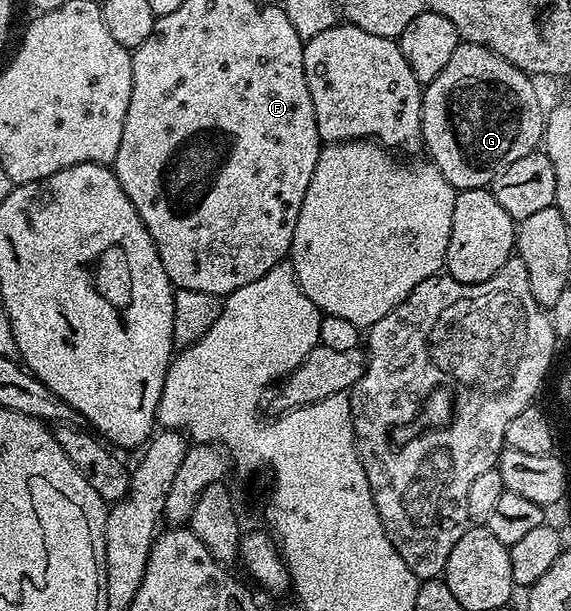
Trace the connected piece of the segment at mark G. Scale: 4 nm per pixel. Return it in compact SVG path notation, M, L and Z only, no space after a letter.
M460 42L453 50L449 62L445 62L445 70L441 70L441 74L437 74L437 78L433 78L423 88L423 109L421 110L422 147L425 149L425 152L427 148L428 154L431 155L428 156L430 163L434 164L438 172L456 190L487 188L497 178L497 174L501 174L501 170L505 170L505 166L513 166L513 162L517 162L517 158L525 158L525 154L536 151L540 147L545 127L545 107L543 108L542 102L539 101L539 92L535 89L534 83L536 84L536 81L528 73L522 72L520 68L513 66L509 62L505 62L505 58L493 54L493 50L485 50L485 46Z

